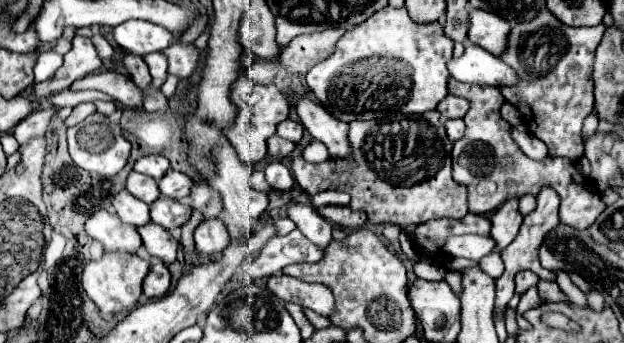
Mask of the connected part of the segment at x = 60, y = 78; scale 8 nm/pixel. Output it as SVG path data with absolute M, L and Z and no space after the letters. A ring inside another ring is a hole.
M74 38L70 52L64 54L62 68L56 72L54 78L38 84L40 88L36 88L36 96L40 100L48 98L48 96L52 96L56 92L66 90L74 80L84 78L84 76L88 76L92 72L102 70L102 68L104 68L104 62L100 60L92 40L90 38Z

